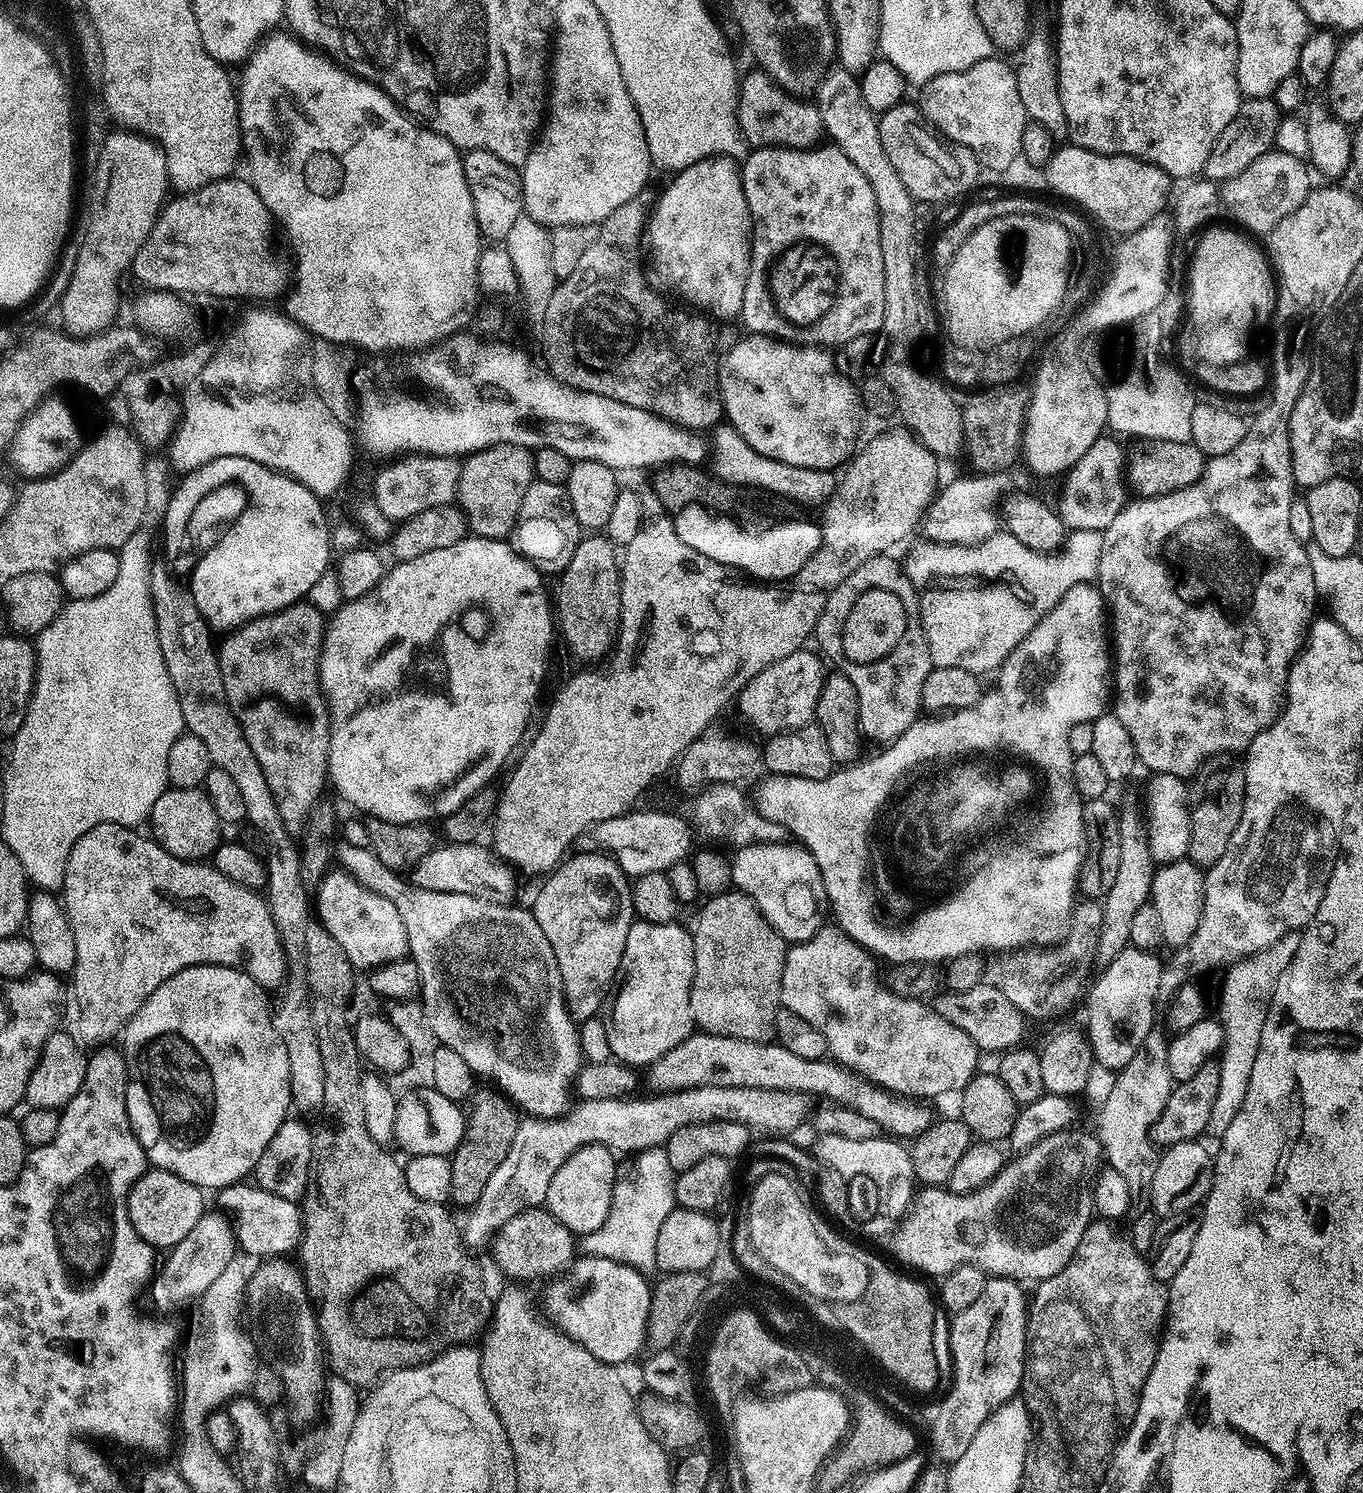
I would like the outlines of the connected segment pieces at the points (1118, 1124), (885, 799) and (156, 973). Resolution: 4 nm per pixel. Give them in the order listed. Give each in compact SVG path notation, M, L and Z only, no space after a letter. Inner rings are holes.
M1153 1026L1142 1046L1138 1046L1134 1058L1130 1058L1130 1062L1116 1072L1114 1090L1110 1090L1110 1098L1106 1098L1106 1102L1098 1108L1100 1121L1096 1124L1096 1132L1100 1135L1100 1144L1108 1159L1105 1160L1107 1167L1122 1174L1133 1202L1148 1200L1148 1187L1154 1178L1158 1159L1158 1148L1151 1138L1152 1127L1154 1122L1158 1122L1158 1114L1162 1114L1162 1106L1166 1106L1166 1098L1170 1098L1174 1087L1168 1049L1170 1036L1161 1028Z
M1095 583L1075 584L1072 589L1066 590L1066 594L1049 610L1040 621L1029 630L1029 633L1014 646L1003 664L995 673L996 688L992 688L981 695L980 700L972 708L961 708L947 714L937 715L935 718L917 718L897 740L887 745L885 752L877 756L861 759L859 762L841 767L833 771L831 776L821 780L810 778L798 778L797 776L773 776L765 775L765 780L756 788L754 803L759 812L770 822L778 822L785 833L792 832L797 841L807 848L814 862L818 862L822 882L826 886L826 894L830 905L831 915L836 915L835 923L846 934L863 945L864 948L874 953L877 957L888 959L889 965L909 964L911 960L923 960L925 962L947 962L956 956L966 954L969 950L978 950L982 946L1001 949L1019 949L1023 941L1037 939L1039 941L1051 941L1057 934L1066 931L1069 919L1072 915L1074 901L1078 896L1076 877L1080 875L1082 858L1084 857L1084 806L1082 797L1074 786L1074 774L1072 762L1074 757L1070 752L1067 734L1076 723L1086 723L1105 715L1110 704L1110 677L1114 672L1114 660L1110 655L1110 628L1106 623L1106 601L1100 595L1100 589ZM868 848L936 848L940 852L960 852L964 856L964 864L972 868L972 884L956 896L956 900L944 904L944 908L936 908L936 912L928 912L928 916L920 916L916 920L914 930L910 934L893 934L876 925L872 920L868 891L864 888L864 860L868 860Z
M123 824L94 826L74 842L66 862L62 903L70 930L74 930L76 947L76 964L70 973L72 992L76 995L75 1031L85 1045L104 1046L115 1041L112 1039L123 1033L128 1019L142 1002L166 978L190 966L221 964L238 968L253 976L266 990L279 989L286 980L288 961L284 959L268 901L259 891L231 881L211 863L179 860L155 839L136 832L139 831Z

